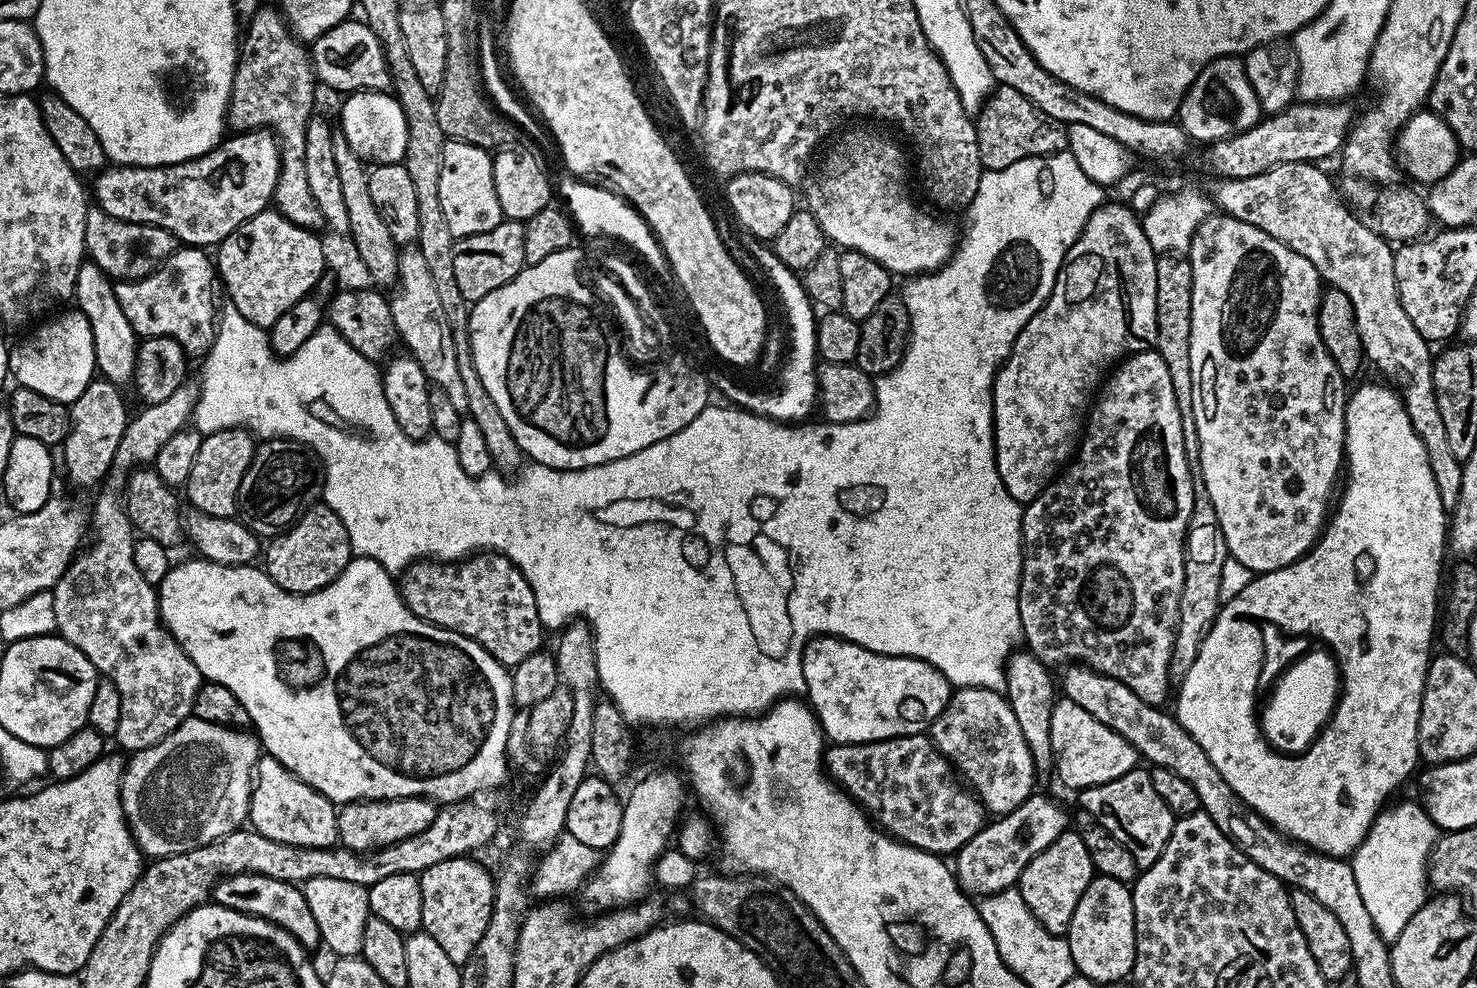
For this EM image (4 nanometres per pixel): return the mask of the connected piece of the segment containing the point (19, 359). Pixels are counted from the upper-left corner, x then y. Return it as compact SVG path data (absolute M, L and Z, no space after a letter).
M78 310L71 311L53 320L45 319L41 328L33 327L33 332L8 354L9 373L14 380L16 376L21 389L37 392L65 406L71 406L97 375L90 322Z

